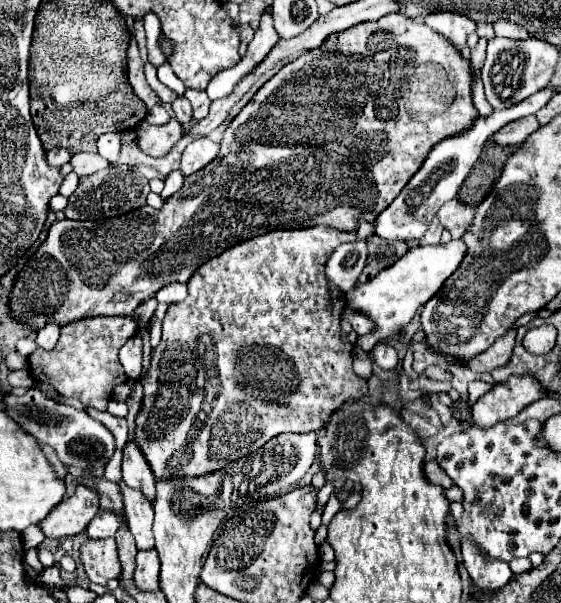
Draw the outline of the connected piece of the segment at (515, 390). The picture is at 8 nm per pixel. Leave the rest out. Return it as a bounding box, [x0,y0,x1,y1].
[471,376,545,428]

